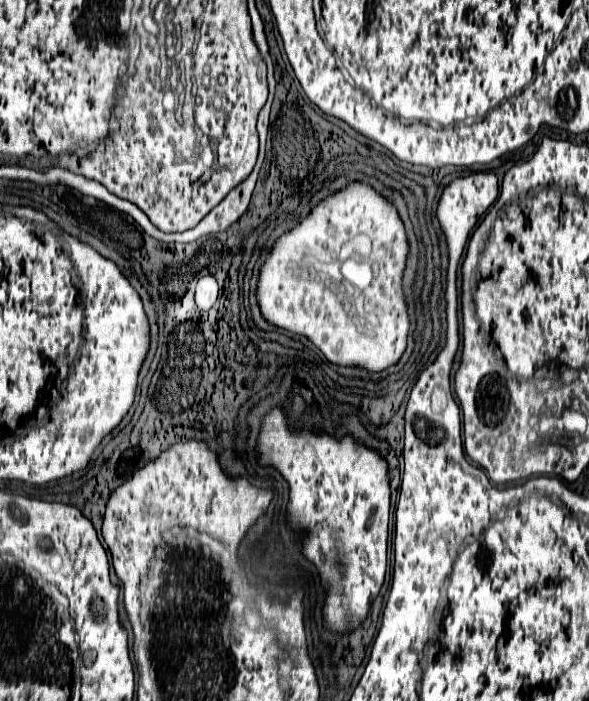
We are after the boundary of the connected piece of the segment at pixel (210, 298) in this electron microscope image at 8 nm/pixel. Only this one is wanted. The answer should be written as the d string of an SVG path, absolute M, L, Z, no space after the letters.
M211 275L201 277L199 283L197 283L197 289L195 289L195 303L197 303L197 307L201 311L209 311L215 305L217 295L219 295L217 281Z

